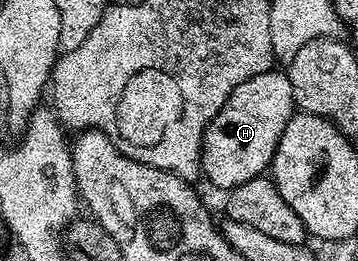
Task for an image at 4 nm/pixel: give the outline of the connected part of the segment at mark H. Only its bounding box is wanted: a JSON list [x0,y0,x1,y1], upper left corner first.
[202,70,296,190]

